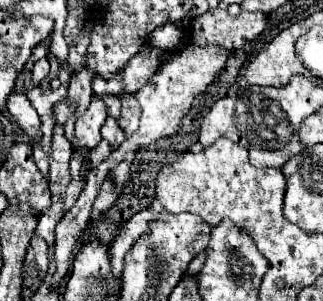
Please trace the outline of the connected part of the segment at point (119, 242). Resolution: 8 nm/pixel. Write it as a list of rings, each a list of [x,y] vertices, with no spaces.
[[[145,209],[145,211],[137,213],[137,215],[133,215],[131,219],[127,219],[127,221],[121,225],[121,229],[119,229],[119,233],[117,233],[117,237],[115,237],[113,245],[111,245],[111,253],[113,253],[113,275],[115,275],[115,277],[121,277],[125,253],[131,249],[131,245],[133,245],[143,233],[147,233],[149,223],[151,223],[153,219],[155,219],[155,213],[153,213],[151,209]]]

